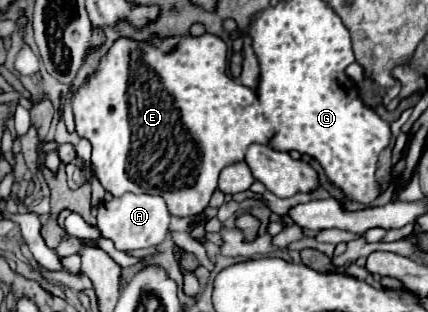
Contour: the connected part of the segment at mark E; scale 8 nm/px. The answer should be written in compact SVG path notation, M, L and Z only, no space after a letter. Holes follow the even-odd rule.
M212 34L198 38L176 36L148 44L120 38L100 60L98 72L78 90L72 108L76 132L92 142L92 166L104 190L112 196L126 192L158 194L166 200L172 216L200 214L218 188L222 168L244 160L250 144L268 144L274 136L274 130L260 110L256 92L226 74L226 44ZM174 40L182 40L182 44L178 44L178 52L170 56L166 48L170 48Z

